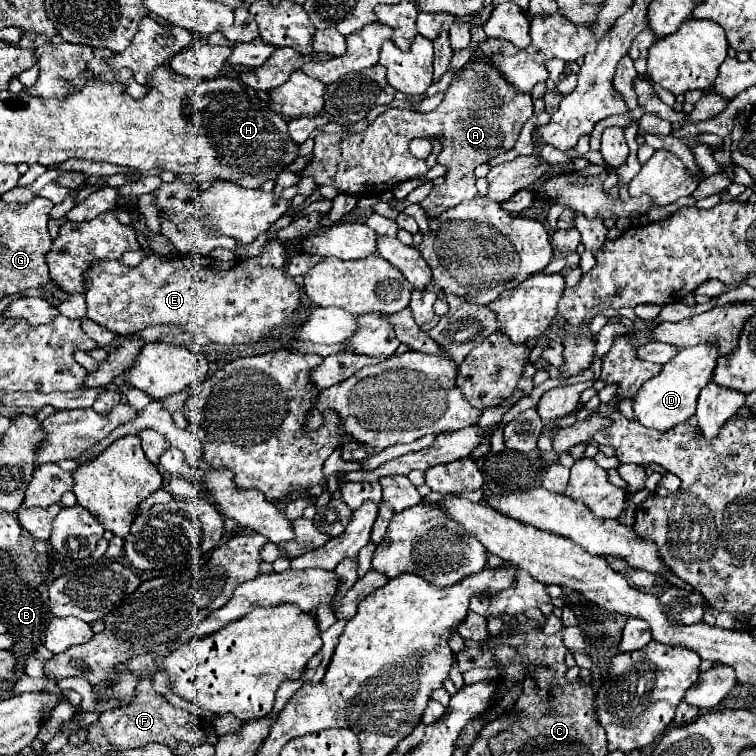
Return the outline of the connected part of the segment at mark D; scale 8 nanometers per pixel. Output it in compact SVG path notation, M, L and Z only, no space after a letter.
M697 344L691 348L683 348L675 358L671 358L655 378L647 380L641 386L639 394L633 398L633 412L639 424L665 432L675 424L689 420L695 414L699 392L713 378L713 370L717 366L719 356L721 354L715 344Z

